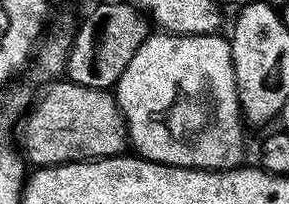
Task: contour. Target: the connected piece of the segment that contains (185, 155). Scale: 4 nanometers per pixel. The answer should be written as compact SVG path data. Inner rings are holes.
M150 32L144 43L135 51L135 55L131 55L131 63L127 63L123 75L118 79L115 86L115 100L117 108L121 110L121 116L125 118L128 144L131 146L132 152L138 157L144 157L145 160L154 161L160 165L171 165L174 169L203 169L206 171L235 169L244 162L241 160L245 157L245 129L247 130L247 125L241 116L241 104L235 83L231 47L224 36L221 38L221 35L208 33L207 35L181 37L177 33Z

